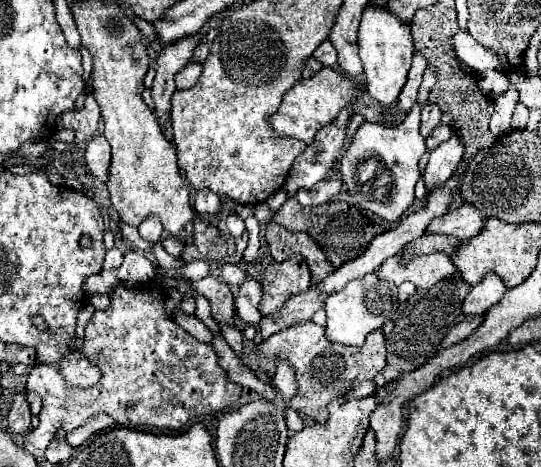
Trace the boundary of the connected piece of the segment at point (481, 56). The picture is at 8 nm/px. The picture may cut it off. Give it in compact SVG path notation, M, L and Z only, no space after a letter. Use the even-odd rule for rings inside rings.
M460 28L454 34L454 54L460 62L464 62L476 72L496 70L500 64L498 58L488 48L484 48L480 42L476 42L464 28Z

